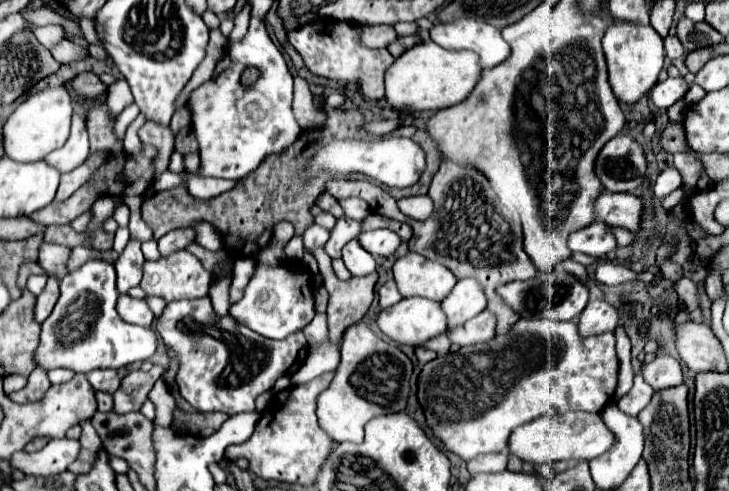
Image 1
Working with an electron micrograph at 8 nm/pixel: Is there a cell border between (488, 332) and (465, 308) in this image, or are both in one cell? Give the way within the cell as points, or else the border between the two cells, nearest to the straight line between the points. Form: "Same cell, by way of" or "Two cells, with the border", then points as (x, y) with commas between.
Two cells, with the border (448, 330), (462, 326), (465, 322), (468, 322), (486, 309)

